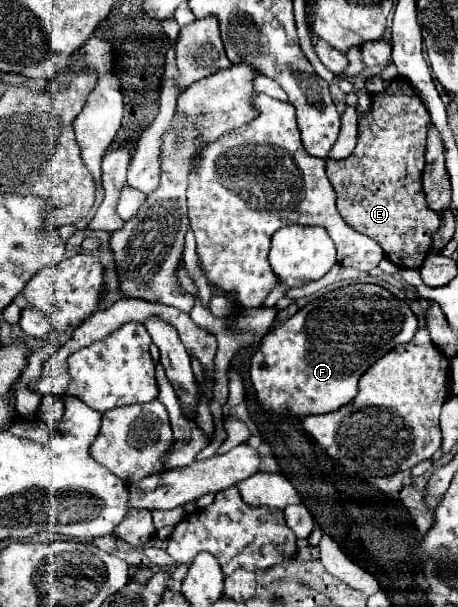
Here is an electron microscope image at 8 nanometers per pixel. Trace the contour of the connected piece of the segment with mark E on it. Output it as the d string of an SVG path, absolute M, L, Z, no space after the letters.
M395 80L385 92L373 96L371 110L359 118L359 138L353 154L345 160L327 160L327 176L337 192L337 208L341 216L357 232L373 238L383 248L385 256L399 268L419 268L423 264L431 246L431 236L441 224L441 216L437 216L437 212L427 206L421 186L427 126L430 121L423 102L403 80Z

